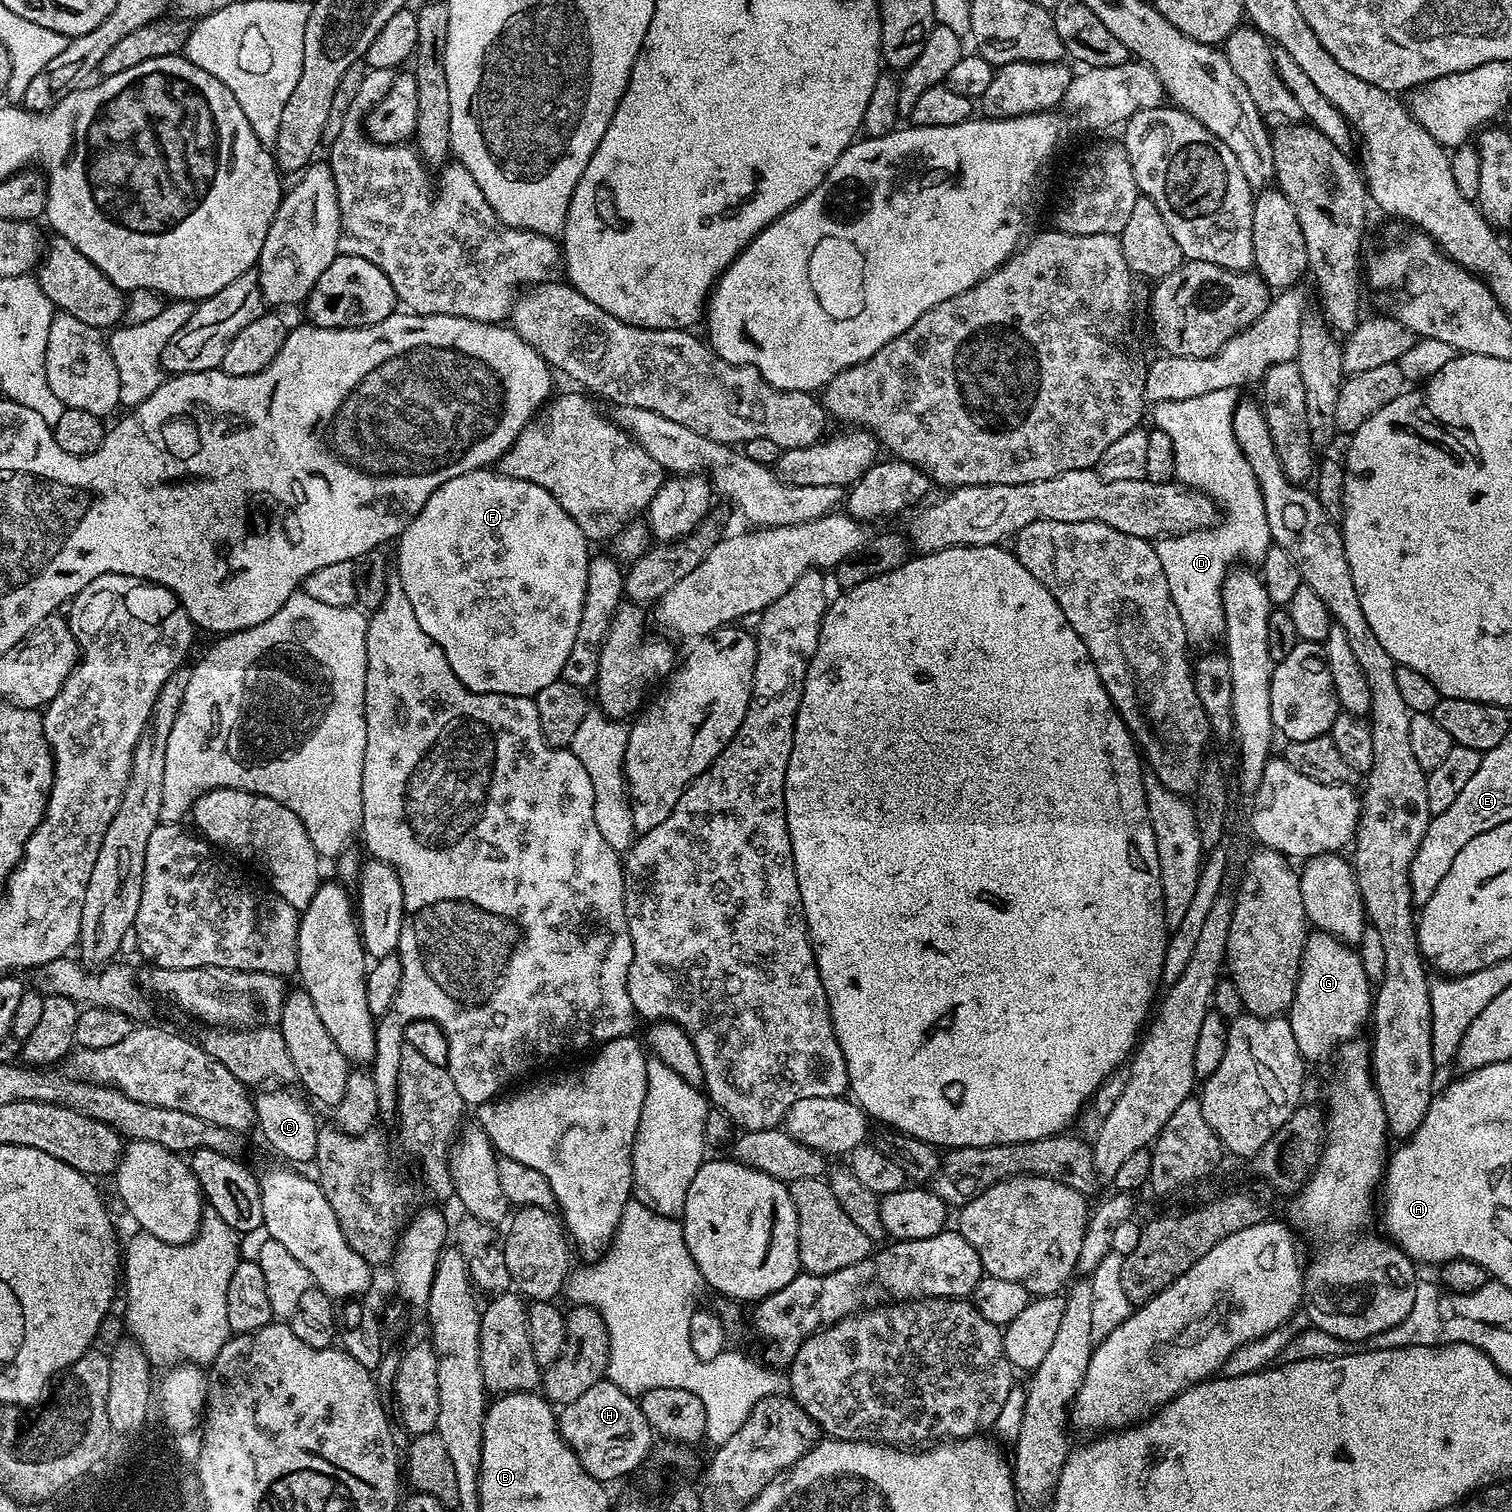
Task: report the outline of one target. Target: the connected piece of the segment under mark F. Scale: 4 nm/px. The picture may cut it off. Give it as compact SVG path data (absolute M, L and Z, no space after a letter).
M491 467L475 468L466 474L458 474L450 478L450 482L442 482L430 498L426 498L426 506L418 510L418 514L406 526L399 536L400 549L394 556L394 568L406 590L406 598L410 598L410 606L414 606L414 618L418 618L418 626L430 634L430 638L438 646L442 646L442 654L446 654L446 662L450 662L450 670L472 692L482 694L510 694L511 696L536 697L538 690L550 686L550 682L562 677L562 666L566 666L566 657L574 646L574 637L578 634L578 621L582 616L582 606L586 596L586 574L590 559L590 541L578 530L578 522L554 502L554 494L542 490L542 486L534 486L534 482L526 482L522 478L510 478Z

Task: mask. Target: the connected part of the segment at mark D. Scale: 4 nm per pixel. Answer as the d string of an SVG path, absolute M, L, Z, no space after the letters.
M1231 388L1214 390L1214 394L1162 402L1155 405L1150 412L1150 420L1151 416L1153 420L1151 423L1166 434L1170 434L1174 442L1175 479L1212 497L1212 501L1222 513L1218 523L1211 528L1205 528L1203 532L1187 532L1185 536L1165 536L1155 541L1158 562L1162 562L1170 594L1178 606L1178 614L1182 614L1182 622L1189 641L1196 643L1197 640L1200 644L1214 639L1215 636L1217 639L1224 631L1222 590L1230 569L1239 561L1236 559L1241 556L1244 559L1241 561L1259 562L1263 560L1266 550L1273 547L1270 526L1266 523L1266 506L1262 506L1262 490L1258 486L1258 478L1254 478L1254 470L1250 470L1250 462L1246 462L1232 433L1232 411L1238 403L1236 396L1237 393Z

